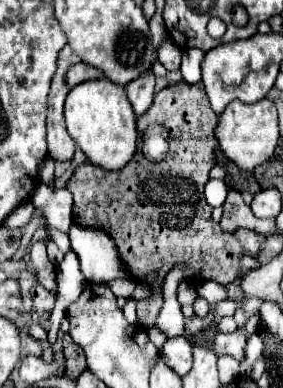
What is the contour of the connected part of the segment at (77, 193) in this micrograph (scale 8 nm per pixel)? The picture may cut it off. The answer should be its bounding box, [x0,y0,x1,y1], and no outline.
[67,81,241,329]

